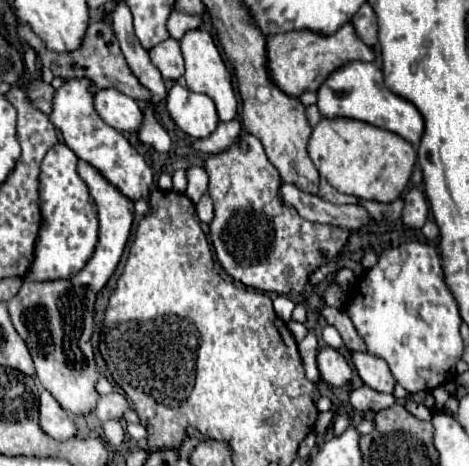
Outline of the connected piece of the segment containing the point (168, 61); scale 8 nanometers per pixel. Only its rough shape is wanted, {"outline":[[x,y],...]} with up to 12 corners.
{"outline":[[166,39],[150,49],[164,79],[184,75],[180,43]]}

